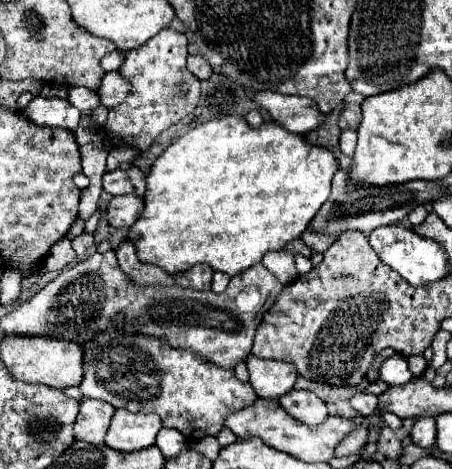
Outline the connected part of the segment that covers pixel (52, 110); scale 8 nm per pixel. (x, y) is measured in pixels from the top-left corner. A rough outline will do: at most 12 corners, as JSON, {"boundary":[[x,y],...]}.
{"boundary":[[33,98],[21,112],[37,126],[71,132],[79,110],[67,100]]}

